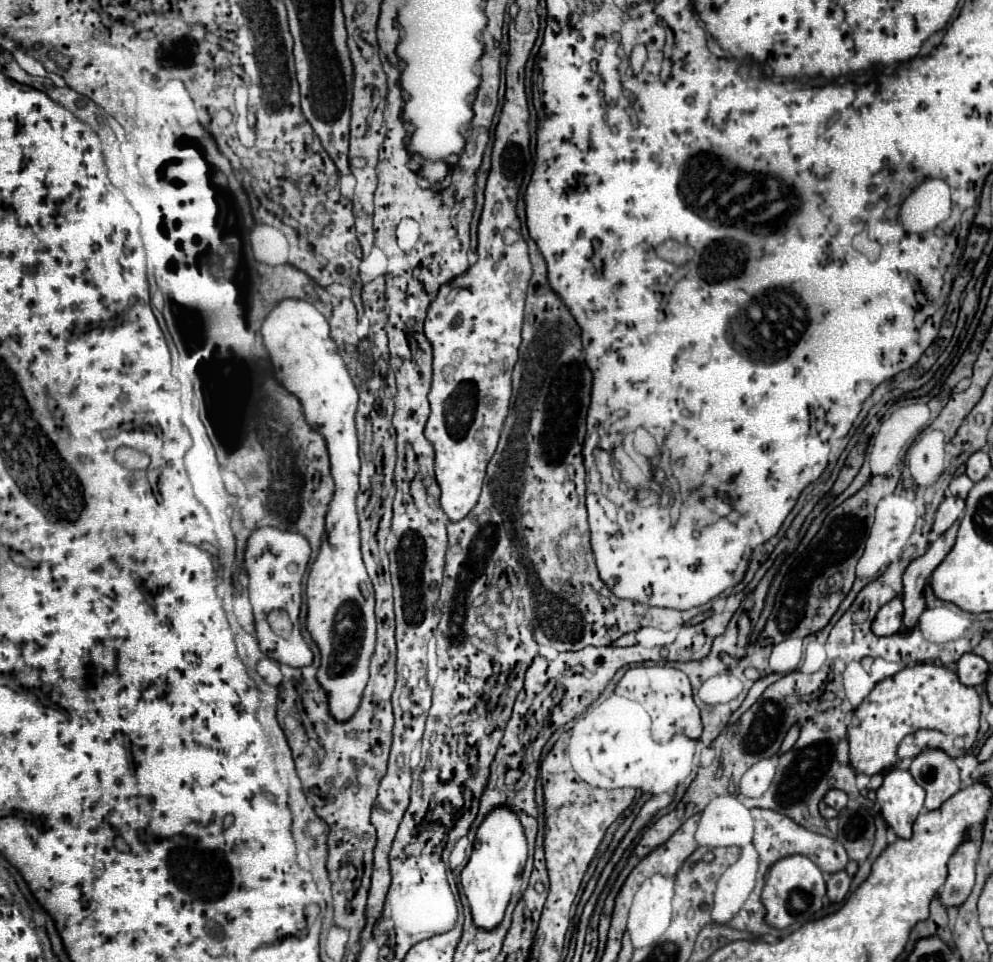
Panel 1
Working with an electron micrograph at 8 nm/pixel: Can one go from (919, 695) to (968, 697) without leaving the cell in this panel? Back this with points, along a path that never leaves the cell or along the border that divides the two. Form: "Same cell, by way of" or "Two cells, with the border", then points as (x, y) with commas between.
Same cell, by way of (931, 683)

